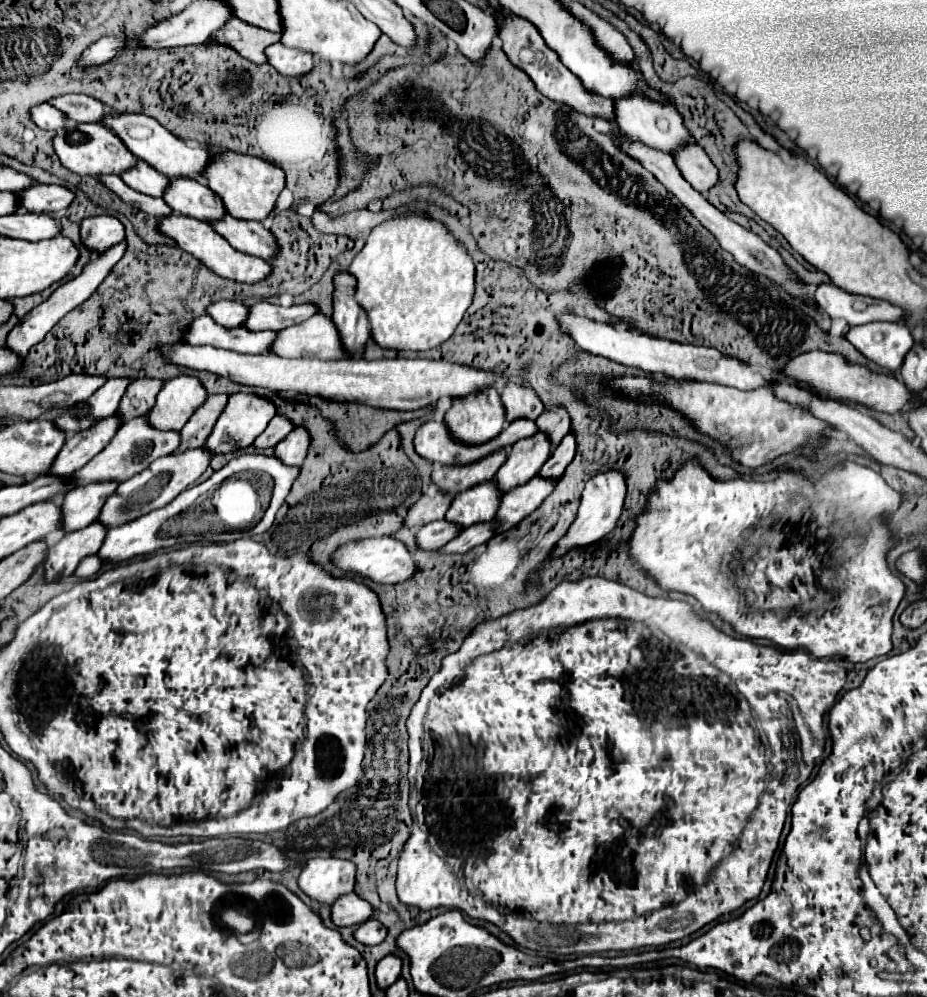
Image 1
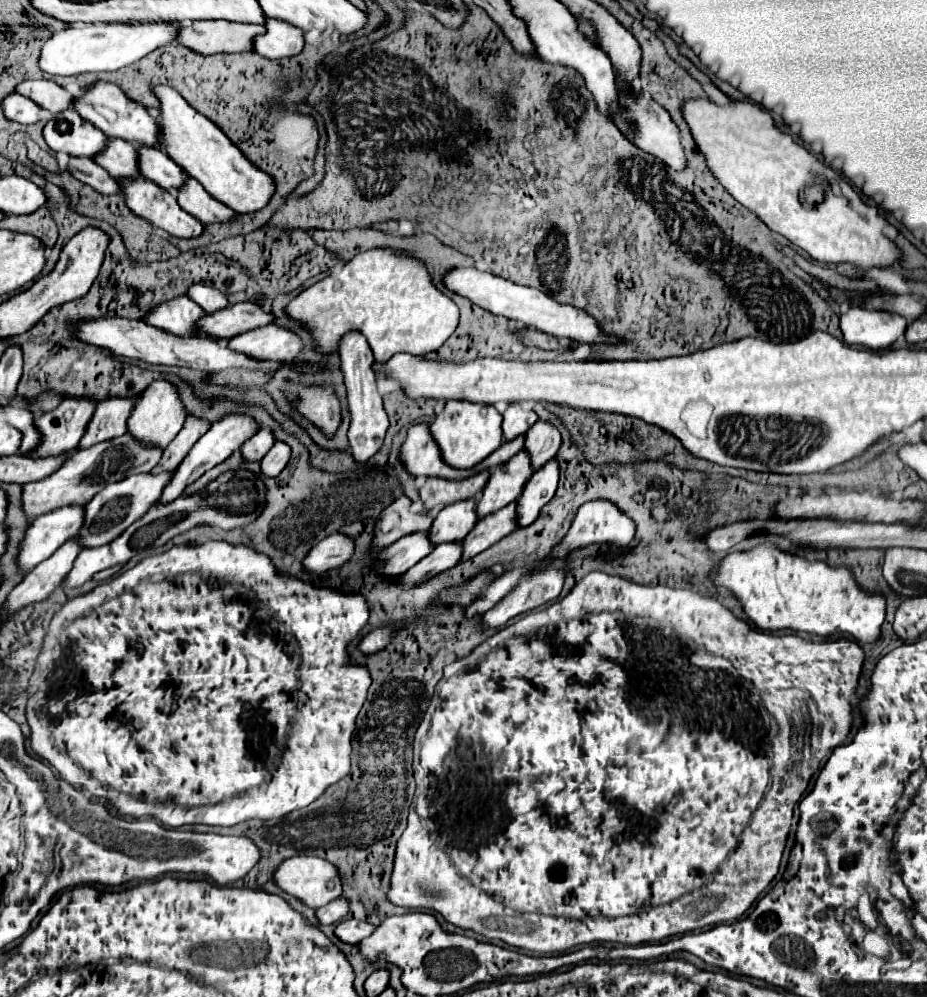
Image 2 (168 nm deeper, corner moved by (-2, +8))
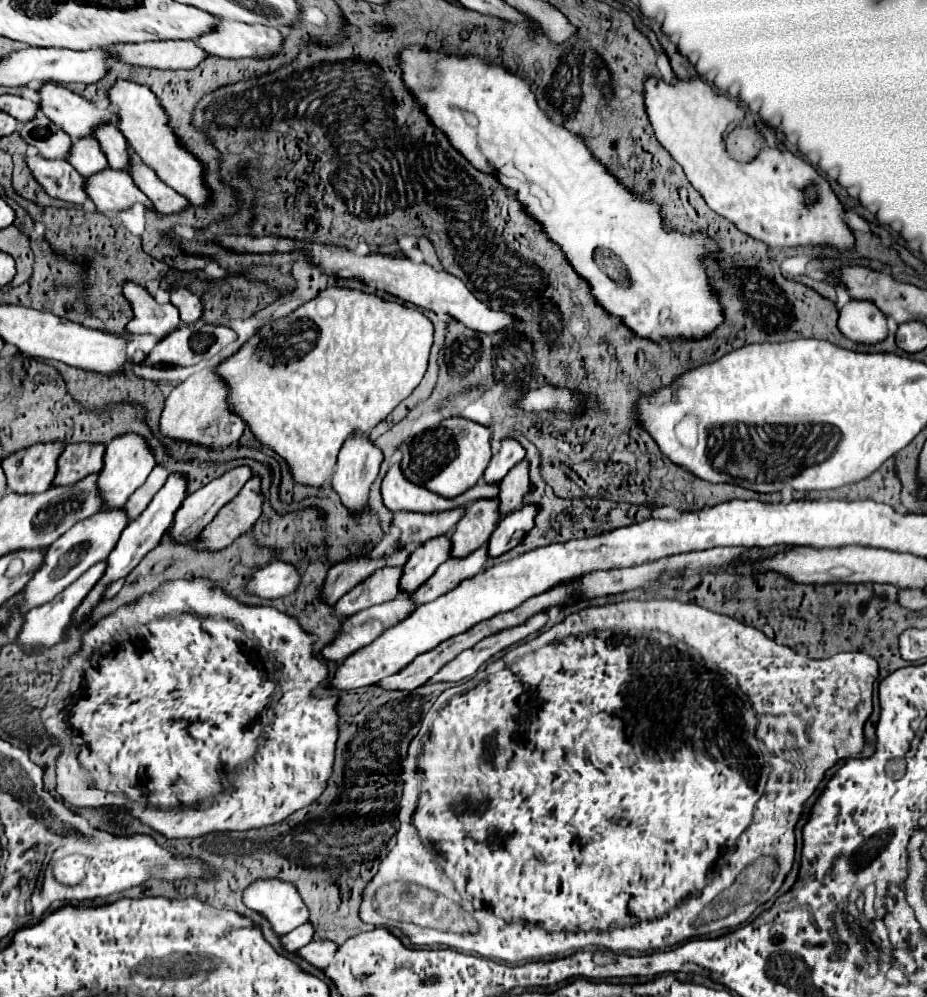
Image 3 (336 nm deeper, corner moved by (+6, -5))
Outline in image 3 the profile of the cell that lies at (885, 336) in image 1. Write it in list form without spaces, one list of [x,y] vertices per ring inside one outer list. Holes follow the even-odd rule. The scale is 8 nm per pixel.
[[[850,300],[848,304],[844,304],[838,328],[844,334],[844,338],[856,344],[874,346],[888,338],[884,314],[868,300]]]

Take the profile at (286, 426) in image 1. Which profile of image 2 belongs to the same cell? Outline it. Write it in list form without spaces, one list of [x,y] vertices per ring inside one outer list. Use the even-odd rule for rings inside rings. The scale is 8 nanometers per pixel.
[[[260,429],[256,435],[252,435],[244,445],[242,445],[242,459],[252,463],[252,461],[260,461],[268,451],[270,447],[274,445],[274,437],[270,431],[266,429]]]

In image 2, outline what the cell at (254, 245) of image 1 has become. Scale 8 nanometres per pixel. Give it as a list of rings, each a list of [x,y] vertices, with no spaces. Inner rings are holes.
[[[188,179],[188,183],[176,191],[176,197],[180,207],[202,223],[220,223],[236,217],[236,213],[232,213],[224,203],[216,201],[196,179]]]

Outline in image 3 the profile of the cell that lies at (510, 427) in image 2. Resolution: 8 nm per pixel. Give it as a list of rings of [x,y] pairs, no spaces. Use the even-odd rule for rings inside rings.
[[[506,436],[506,438],[500,442],[498,454],[492,456],[492,460],[490,460],[490,464],[488,464],[486,472],[484,472],[484,480],[486,480],[486,482],[500,482],[500,480],[508,474],[508,470],[510,470],[516,462],[520,462],[524,456],[526,456],[524,446],[522,446],[516,438]]]

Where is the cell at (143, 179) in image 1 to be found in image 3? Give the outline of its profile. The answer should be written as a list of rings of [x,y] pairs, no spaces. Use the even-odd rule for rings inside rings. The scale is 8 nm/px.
[[[84,138],[76,140],[72,146],[72,156],[68,156],[68,162],[84,176],[90,178],[102,170],[108,168],[108,160],[96,142],[96,138]]]

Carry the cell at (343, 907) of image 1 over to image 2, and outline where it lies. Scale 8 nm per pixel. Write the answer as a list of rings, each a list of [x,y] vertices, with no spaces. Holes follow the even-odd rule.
[[[336,899],[336,901],[320,907],[320,909],[316,911],[316,919],[320,921],[320,925],[332,925],[332,923],[338,923],[346,913],[348,913],[346,901]]]

